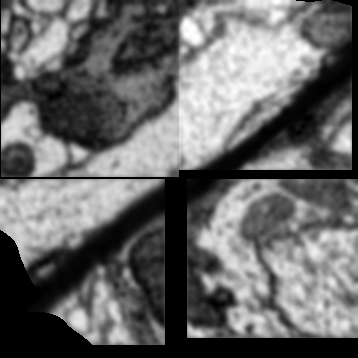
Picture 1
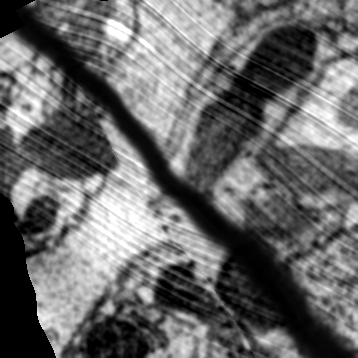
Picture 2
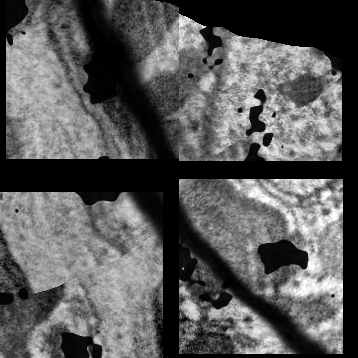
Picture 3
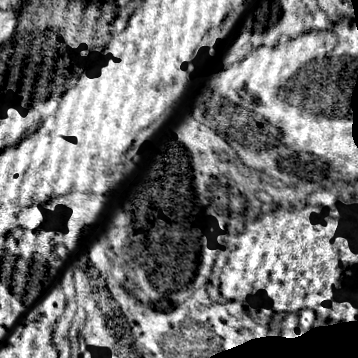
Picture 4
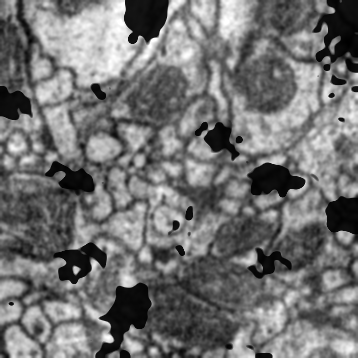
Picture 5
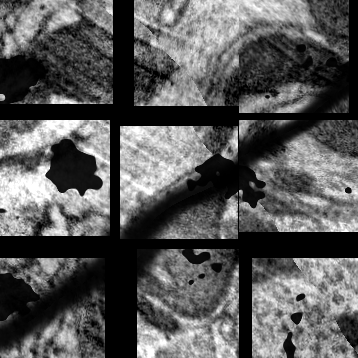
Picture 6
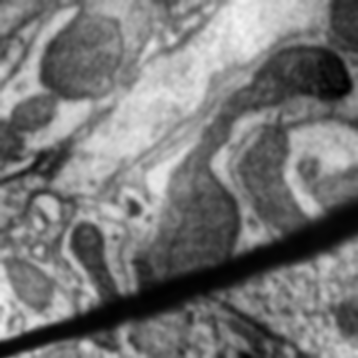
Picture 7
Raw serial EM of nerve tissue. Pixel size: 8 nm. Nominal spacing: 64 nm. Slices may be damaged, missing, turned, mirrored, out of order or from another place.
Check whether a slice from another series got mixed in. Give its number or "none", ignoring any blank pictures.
5

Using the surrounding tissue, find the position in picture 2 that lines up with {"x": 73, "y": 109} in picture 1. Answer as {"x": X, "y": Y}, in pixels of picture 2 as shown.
{"x": 73, "y": 147}

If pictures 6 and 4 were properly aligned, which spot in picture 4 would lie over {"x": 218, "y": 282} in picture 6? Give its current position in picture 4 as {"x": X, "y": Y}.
{"x": 194, "y": 248}

